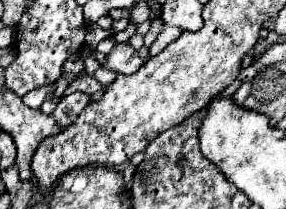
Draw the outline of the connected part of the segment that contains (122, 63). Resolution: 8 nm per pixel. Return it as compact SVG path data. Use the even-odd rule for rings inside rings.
M118 43L106 57L106 63L104 67L106 69L112 69L116 73L124 73L124 75L130 75L130 73L136 73L142 65L142 57L138 55L138 51L130 45L130 43Z

